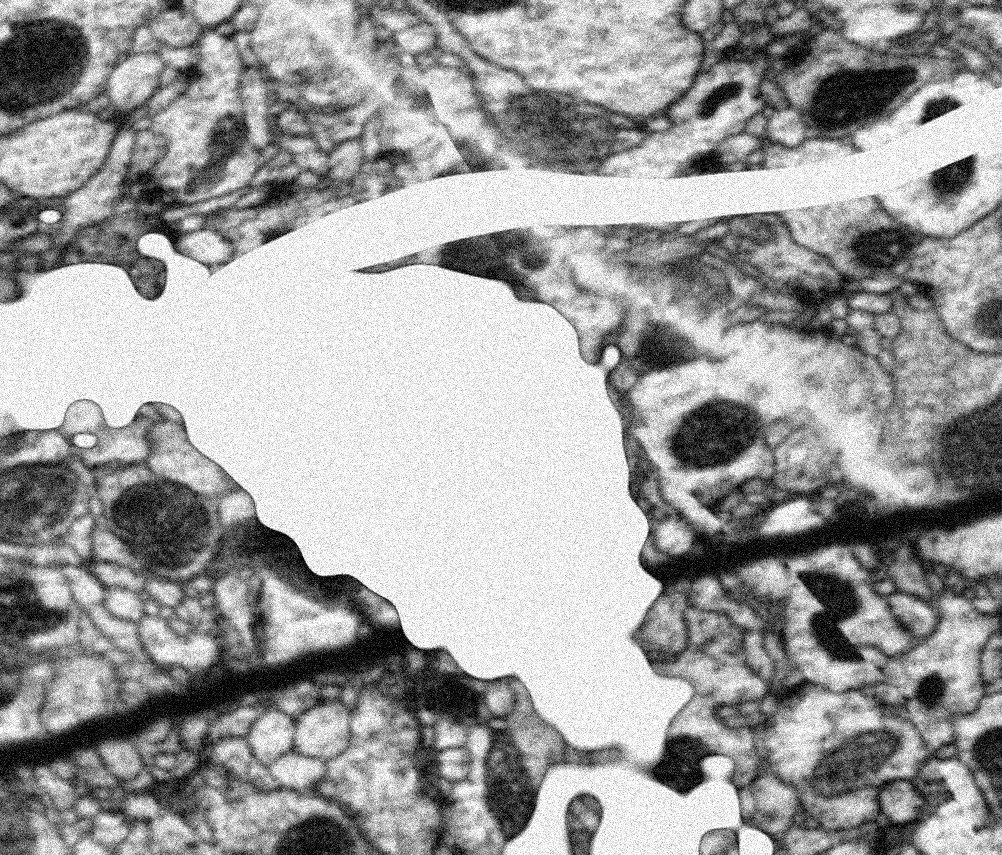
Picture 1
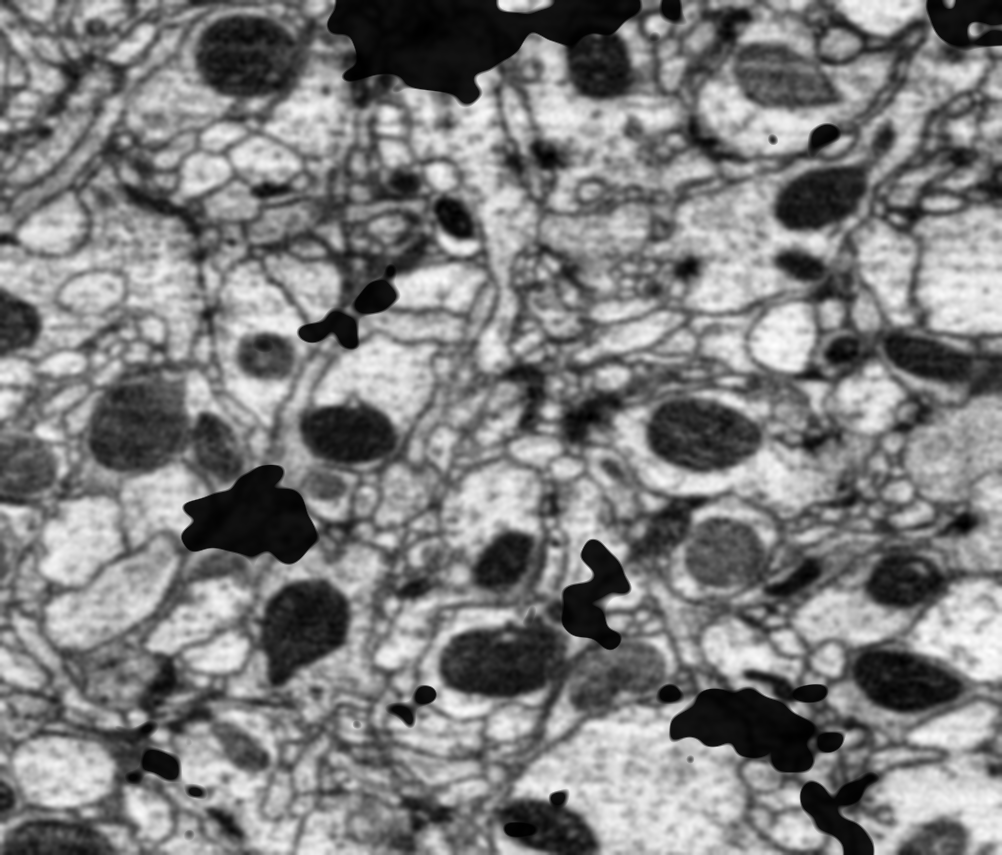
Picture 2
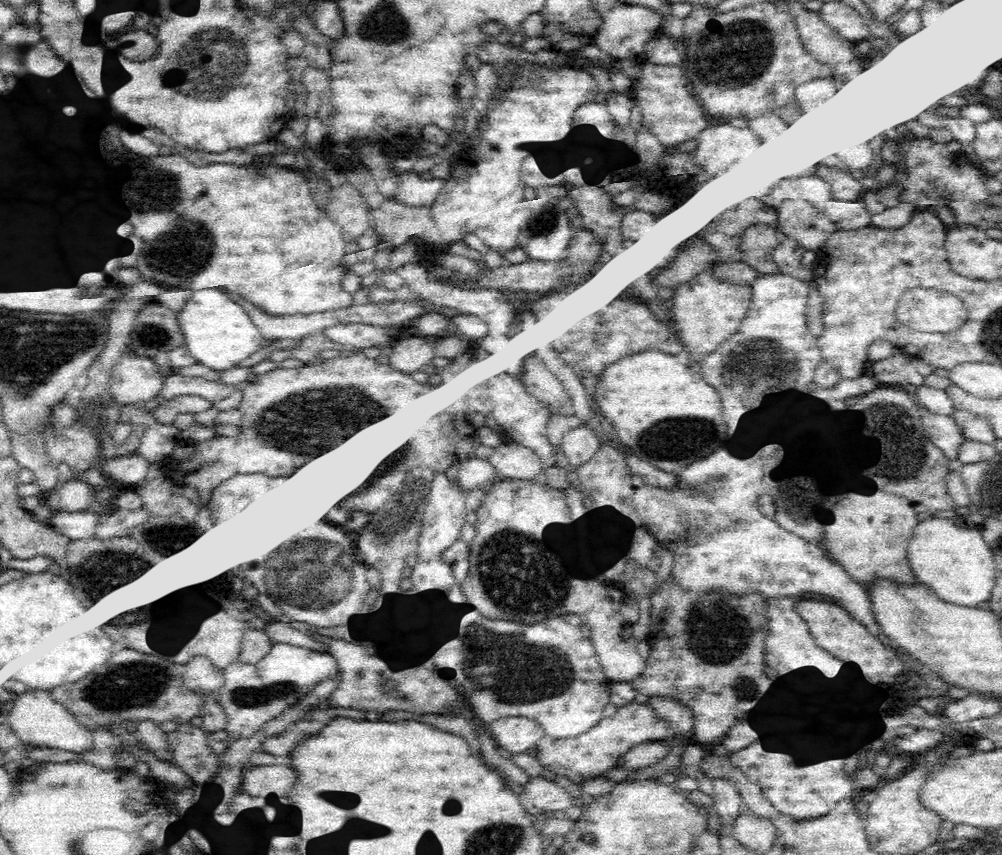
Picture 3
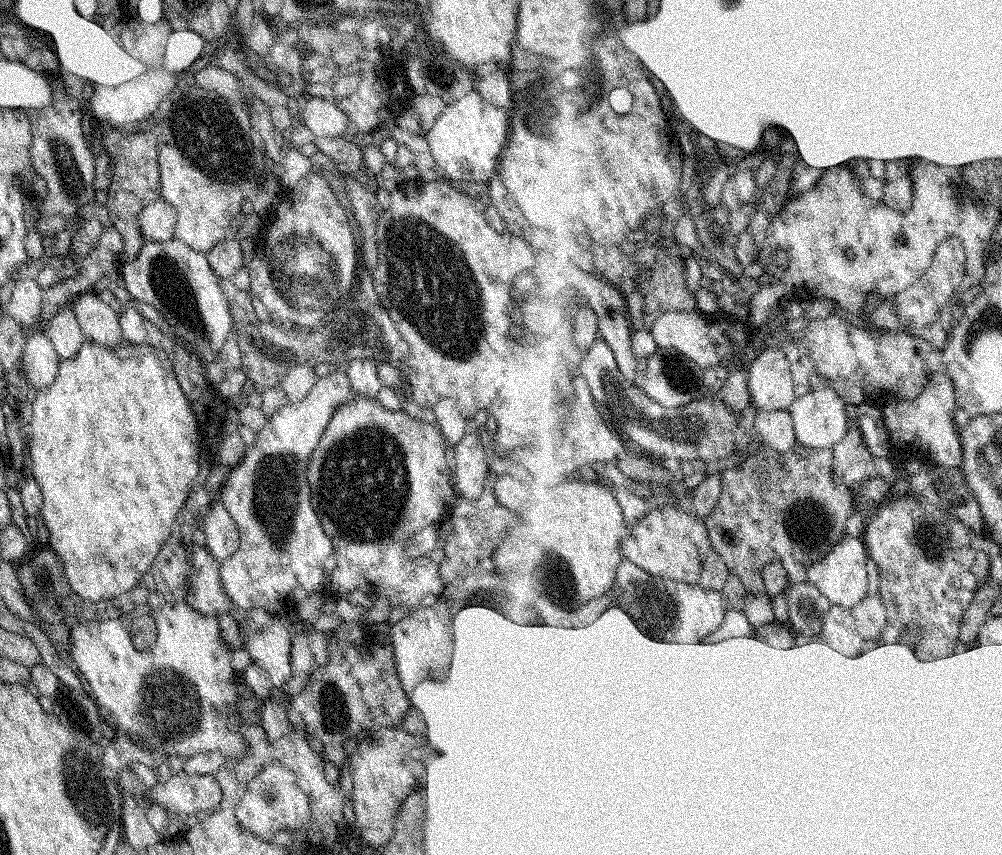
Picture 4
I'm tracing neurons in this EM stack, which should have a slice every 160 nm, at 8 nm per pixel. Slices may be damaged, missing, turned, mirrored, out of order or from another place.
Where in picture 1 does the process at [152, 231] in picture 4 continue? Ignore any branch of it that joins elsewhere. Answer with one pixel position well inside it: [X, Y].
[785, 127]

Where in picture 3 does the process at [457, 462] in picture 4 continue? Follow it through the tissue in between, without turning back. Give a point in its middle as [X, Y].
[515, 462]

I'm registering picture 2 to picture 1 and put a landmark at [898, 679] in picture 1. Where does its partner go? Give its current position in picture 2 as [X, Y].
[868, 118]

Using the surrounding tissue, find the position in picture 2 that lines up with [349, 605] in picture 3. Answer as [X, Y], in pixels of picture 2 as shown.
[682, 585]

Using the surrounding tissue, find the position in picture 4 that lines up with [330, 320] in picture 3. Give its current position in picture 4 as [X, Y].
[533, 232]

